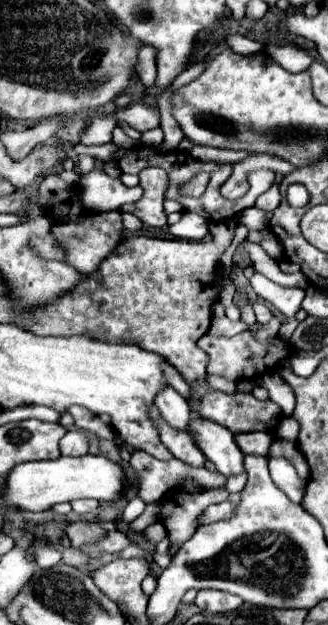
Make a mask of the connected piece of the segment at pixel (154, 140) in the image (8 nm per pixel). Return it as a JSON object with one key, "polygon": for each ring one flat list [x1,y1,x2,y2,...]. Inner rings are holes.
{"polygon":[[160,128,148,130,148,132,142,134,142,144,146,144,146,146,160,146,162,140,164,140,164,136,162,136,162,130]]}

